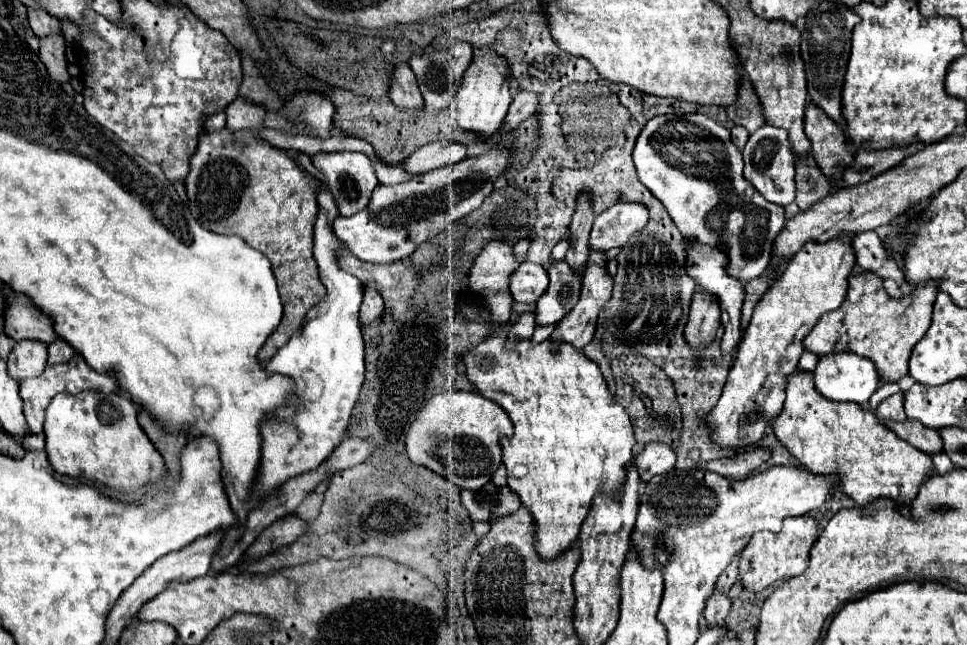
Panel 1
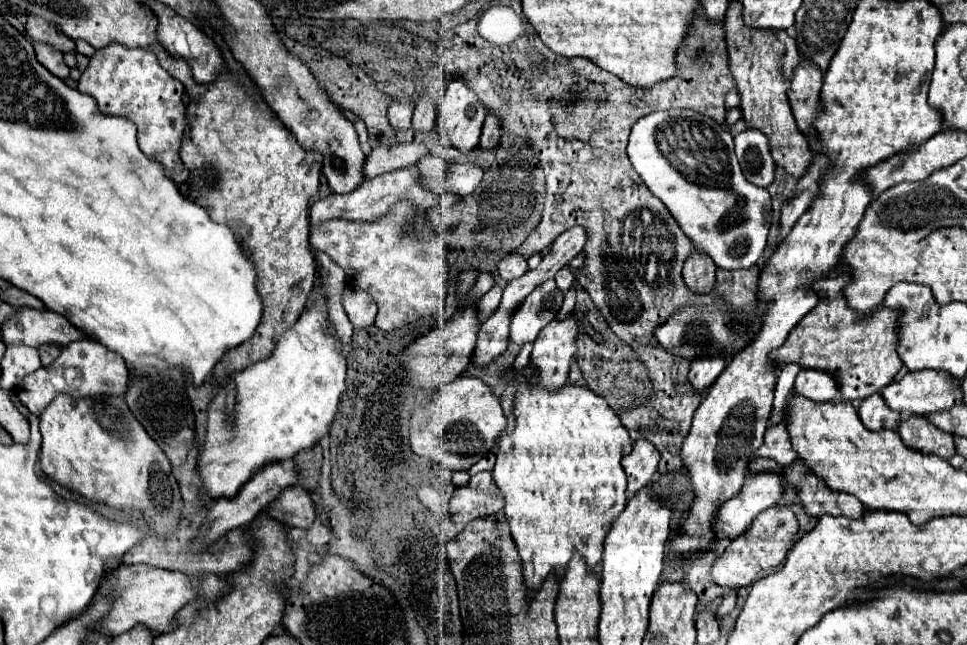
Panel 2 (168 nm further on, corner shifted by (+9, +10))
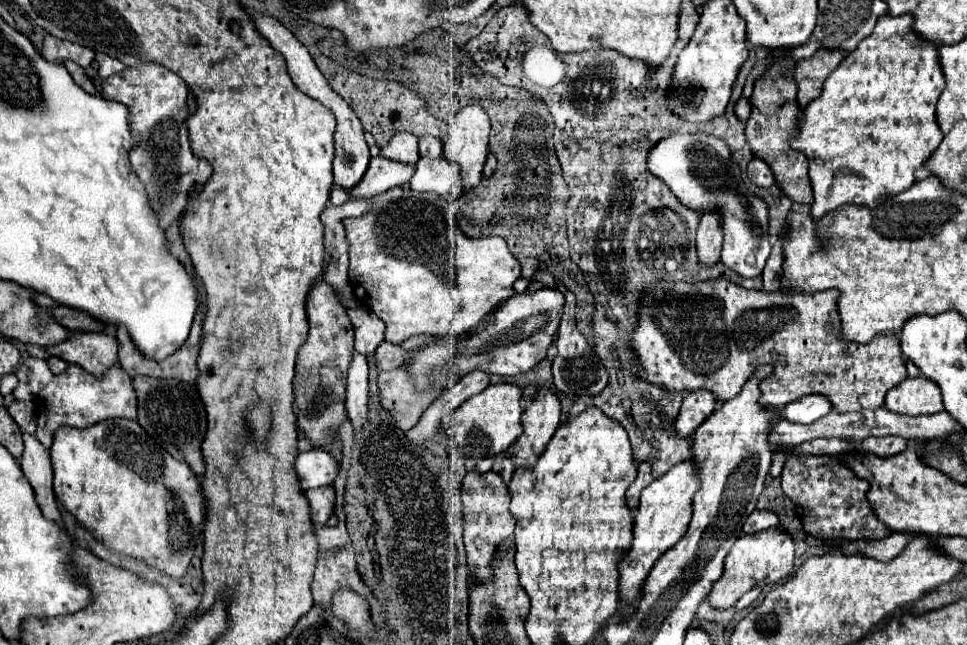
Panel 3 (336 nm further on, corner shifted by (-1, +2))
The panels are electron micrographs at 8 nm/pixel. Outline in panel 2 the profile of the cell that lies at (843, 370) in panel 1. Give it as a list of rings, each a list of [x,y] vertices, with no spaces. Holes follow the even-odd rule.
[[[803,369],[795,379],[793,395],[801,395],[817,403],[827,403],[839,395],[839,387],[833,375],[817,369]]]

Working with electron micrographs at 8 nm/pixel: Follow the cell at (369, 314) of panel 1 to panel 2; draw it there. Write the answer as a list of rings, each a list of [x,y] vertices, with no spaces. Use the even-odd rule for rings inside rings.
[[[347,287],[343,293],[343,307],[355,329],[367,329],[373,325],[377,303],[371,299],[369,293],[363,293],[363,289]]]

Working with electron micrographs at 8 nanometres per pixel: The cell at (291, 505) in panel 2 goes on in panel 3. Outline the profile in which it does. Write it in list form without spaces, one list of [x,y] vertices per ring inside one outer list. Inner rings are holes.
[[[317,487],[305,491],[305,497],[311,505],[311,521],[313,525],[325,525],[329,515],[333,513],[335,503],[335,491],[333,487]]]

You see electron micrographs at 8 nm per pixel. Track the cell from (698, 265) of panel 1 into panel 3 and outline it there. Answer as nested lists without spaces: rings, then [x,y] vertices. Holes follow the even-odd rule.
[[[697,389],[693,393],[685,393],[679,417],[675,421],[675,429],[681,437],[691,437],[693,431],[711,415],[717,401],[715,395],[707,389]]]

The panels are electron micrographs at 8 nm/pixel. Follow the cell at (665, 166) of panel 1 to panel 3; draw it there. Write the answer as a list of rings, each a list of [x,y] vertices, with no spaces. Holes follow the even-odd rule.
[[[669,133],[647,153],[647,169],[661,179],[671,193],[699,215],[717,213],[723,231],[721,261],[741,277],[759,277],[771,253],[769,243],[769,209],[767,203],[751,193],[741,177],[741,169],[731,149],[719,137],[709,133]]]

